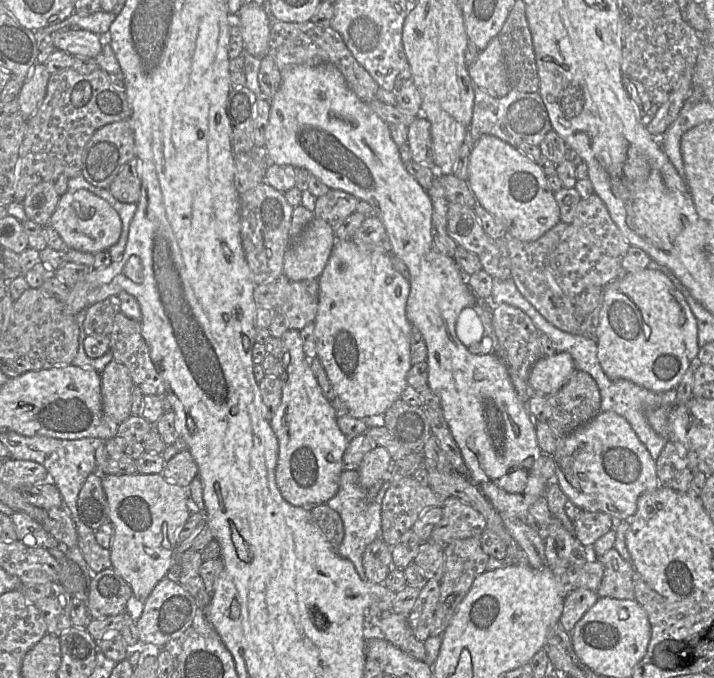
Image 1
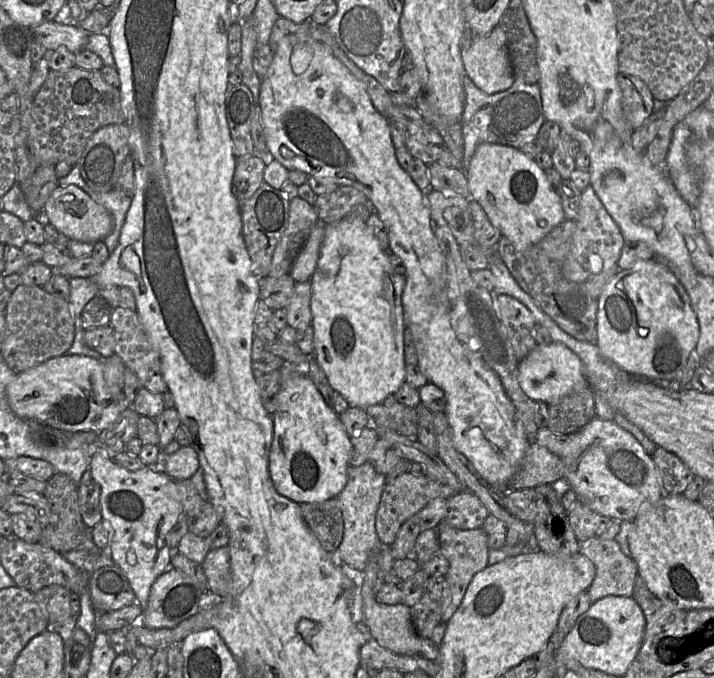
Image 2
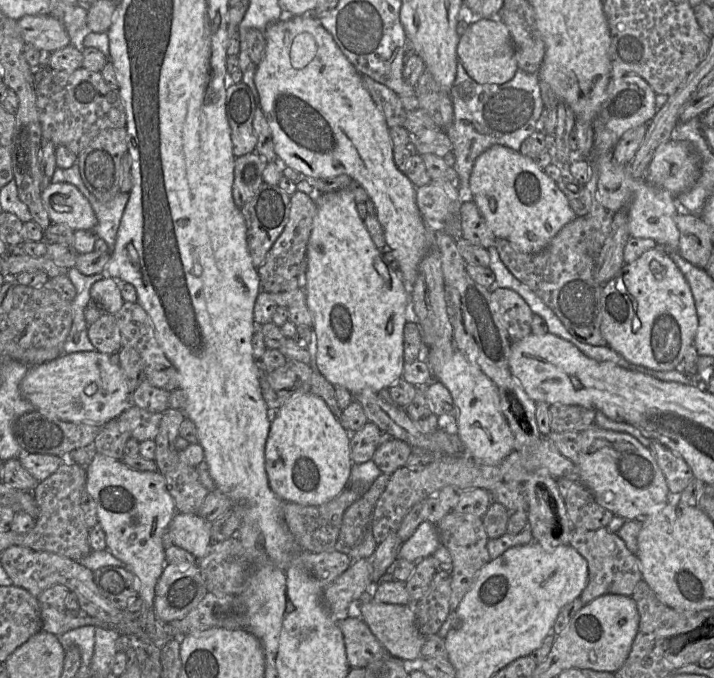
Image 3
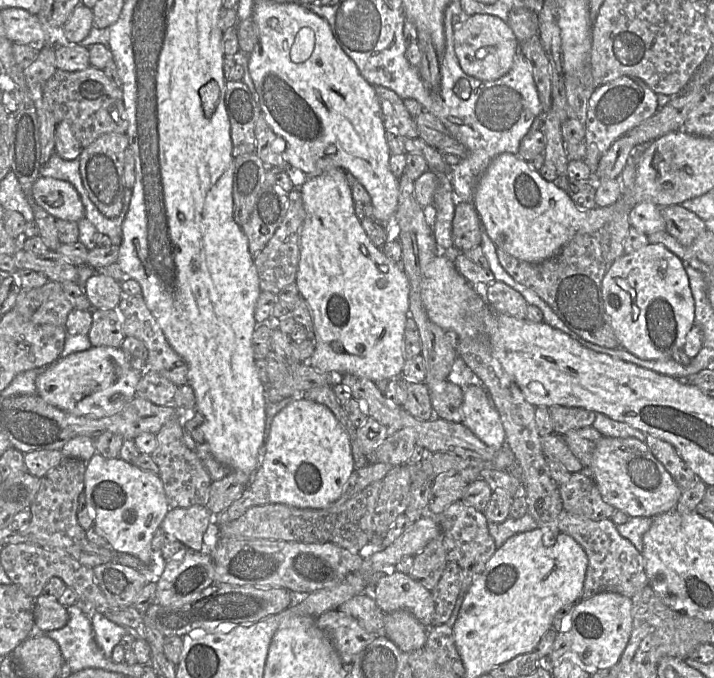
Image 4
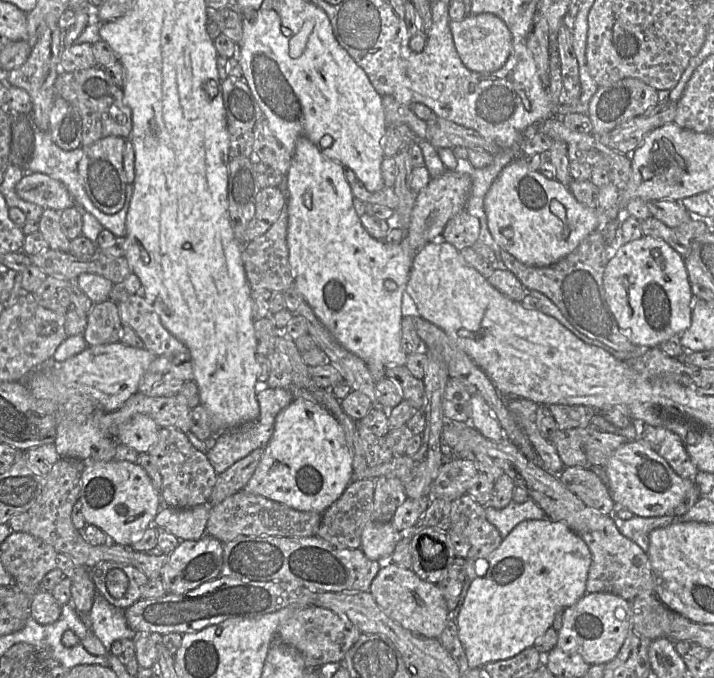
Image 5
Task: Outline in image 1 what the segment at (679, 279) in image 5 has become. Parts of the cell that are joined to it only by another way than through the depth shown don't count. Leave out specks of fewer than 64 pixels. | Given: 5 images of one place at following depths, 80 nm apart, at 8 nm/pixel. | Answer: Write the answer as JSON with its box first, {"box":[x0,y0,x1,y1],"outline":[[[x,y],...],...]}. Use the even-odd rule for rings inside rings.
{"box":[596,268,698,392],"outline":[[[645,268],[622,274],[603,287],[600,322],[596,333],[598,360],[612,380],[625,379],[653,392],[674,390],[698,356],[698,324],[683,293],[660,270]]]}

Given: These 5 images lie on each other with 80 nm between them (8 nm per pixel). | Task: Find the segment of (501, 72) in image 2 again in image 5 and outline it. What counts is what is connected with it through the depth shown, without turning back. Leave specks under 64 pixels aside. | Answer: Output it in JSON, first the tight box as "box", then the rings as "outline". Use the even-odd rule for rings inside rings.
{"box":[449,13,512,73],"outline":[[[490,13],[467,15],[459,21],[450,20],[449,26],[457,53],[469,70],[492,73],[502,68],[508,60],[512,50],[512,36],[499,17]]]}

